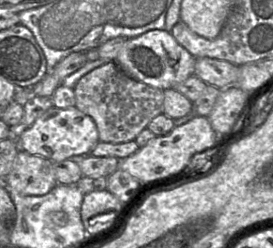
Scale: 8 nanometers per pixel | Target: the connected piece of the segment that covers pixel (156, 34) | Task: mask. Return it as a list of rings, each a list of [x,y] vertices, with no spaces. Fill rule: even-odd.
[[[151,30],[130,38],[115,61],[121,70],[134,79],[160,90],[172,89],[194,75],[196,58],[166,30]]]

